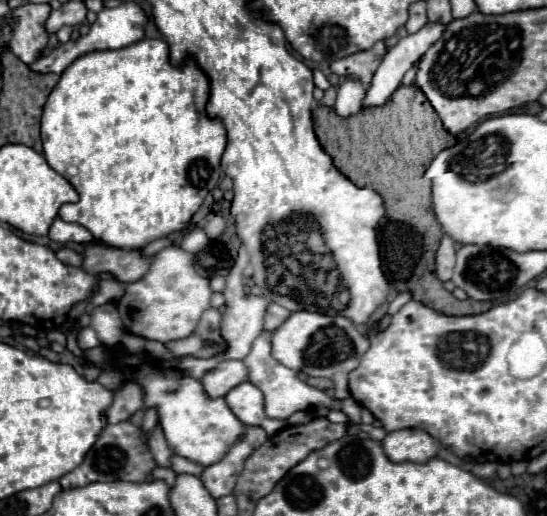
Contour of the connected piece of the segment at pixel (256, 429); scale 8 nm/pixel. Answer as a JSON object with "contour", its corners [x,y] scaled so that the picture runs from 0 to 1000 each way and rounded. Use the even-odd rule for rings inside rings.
{"contour":[[[457,826],[450,829],[453,837],[442,845],[439,857],[431,857],[417,880],[399,891],[388,903],[377,903],[366,919],[366,930],[373,938],[373,946],[384,953],[388,965],[402,965],[413,957],[424,957],[431,926],[442,915],[446,891],[472,868],[479,864],[479,857],[490,853],[486,837],[475,826]]]}

